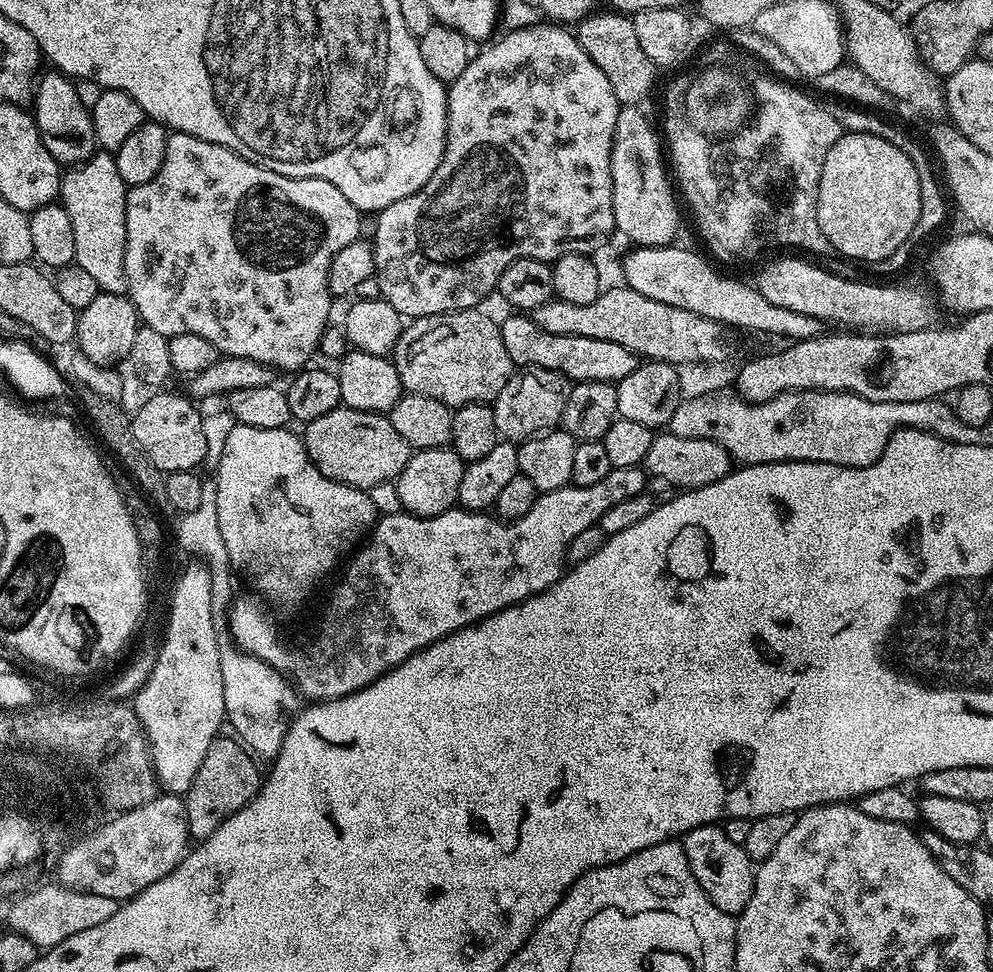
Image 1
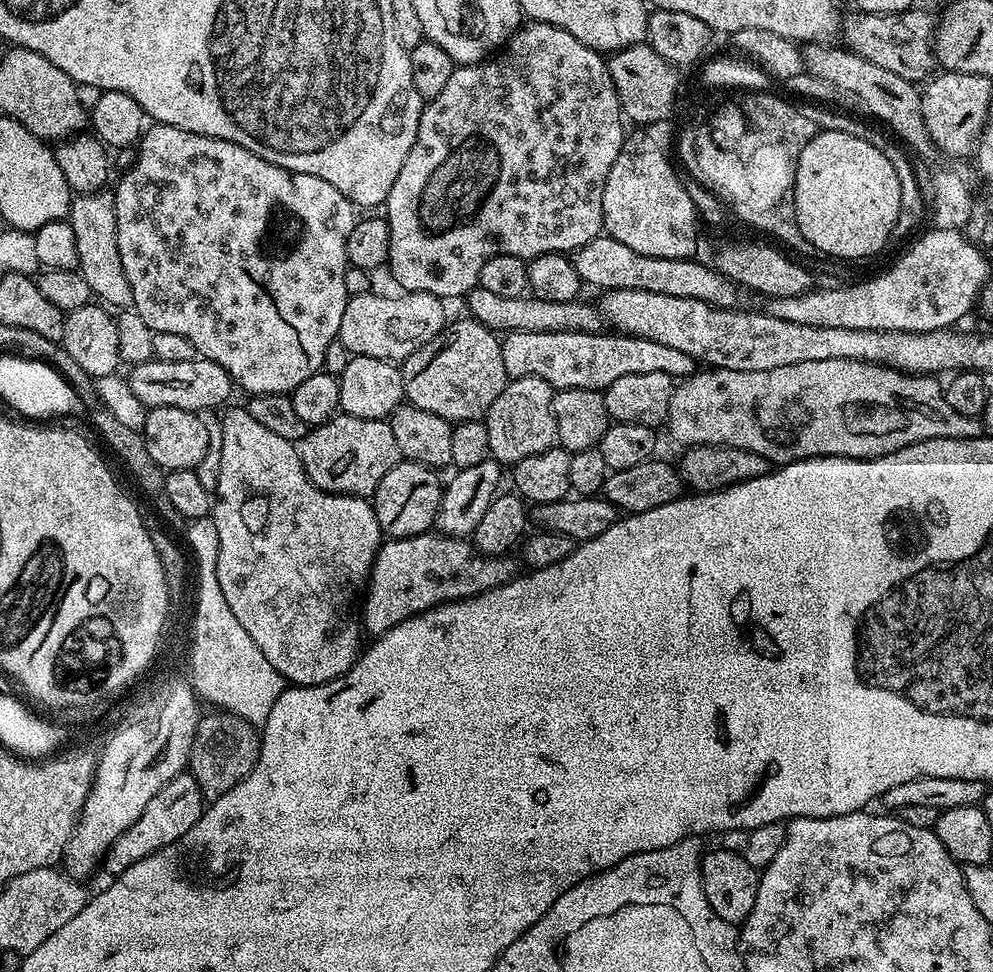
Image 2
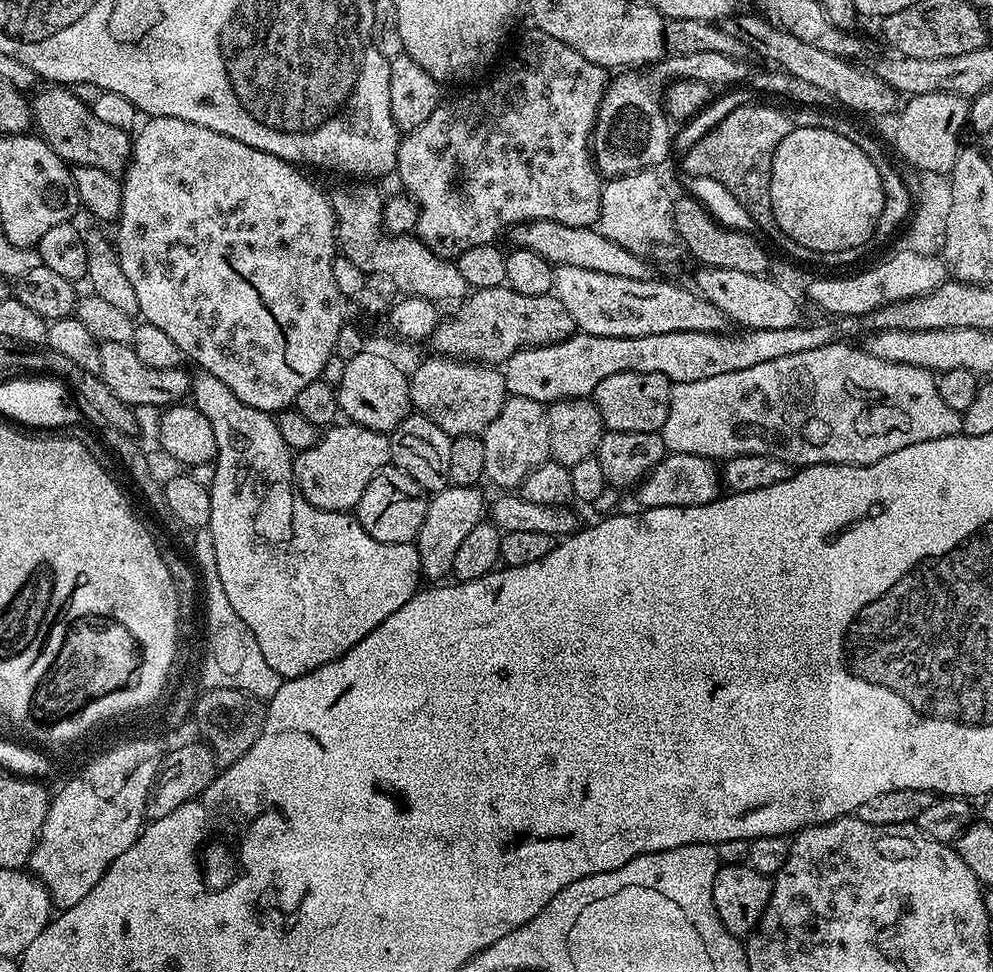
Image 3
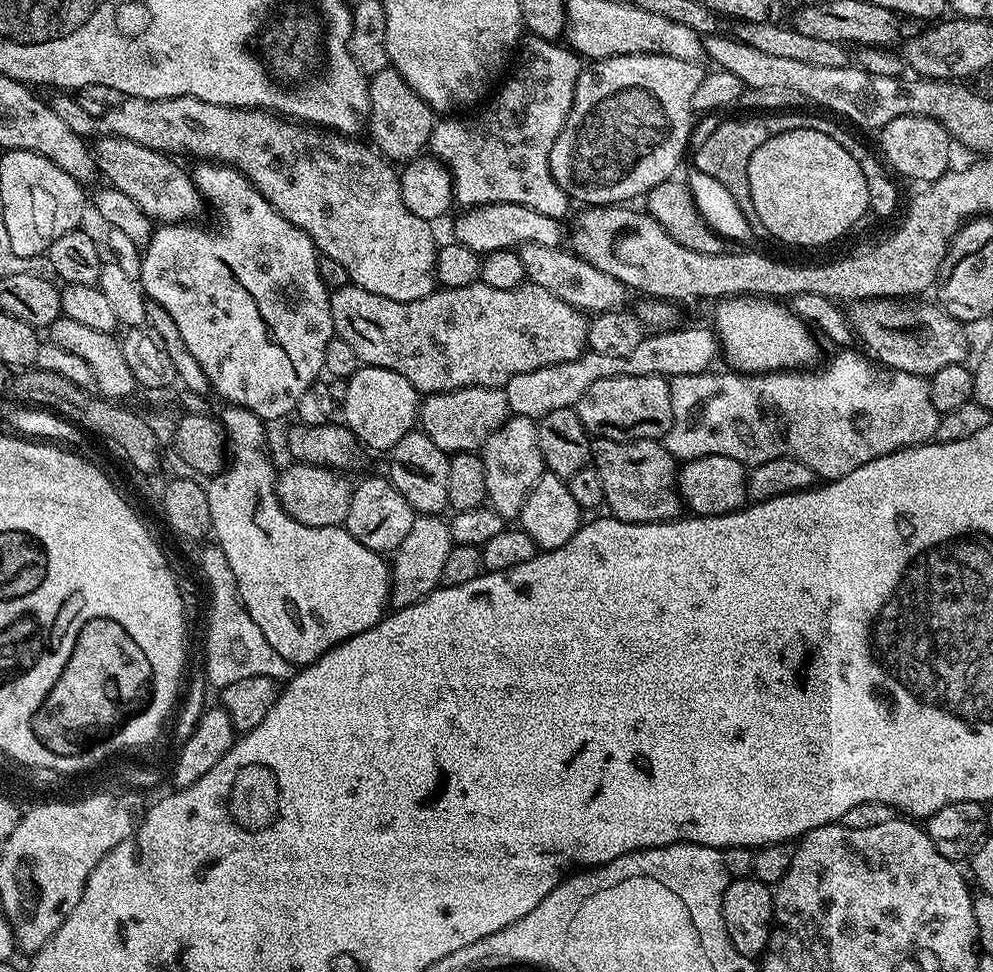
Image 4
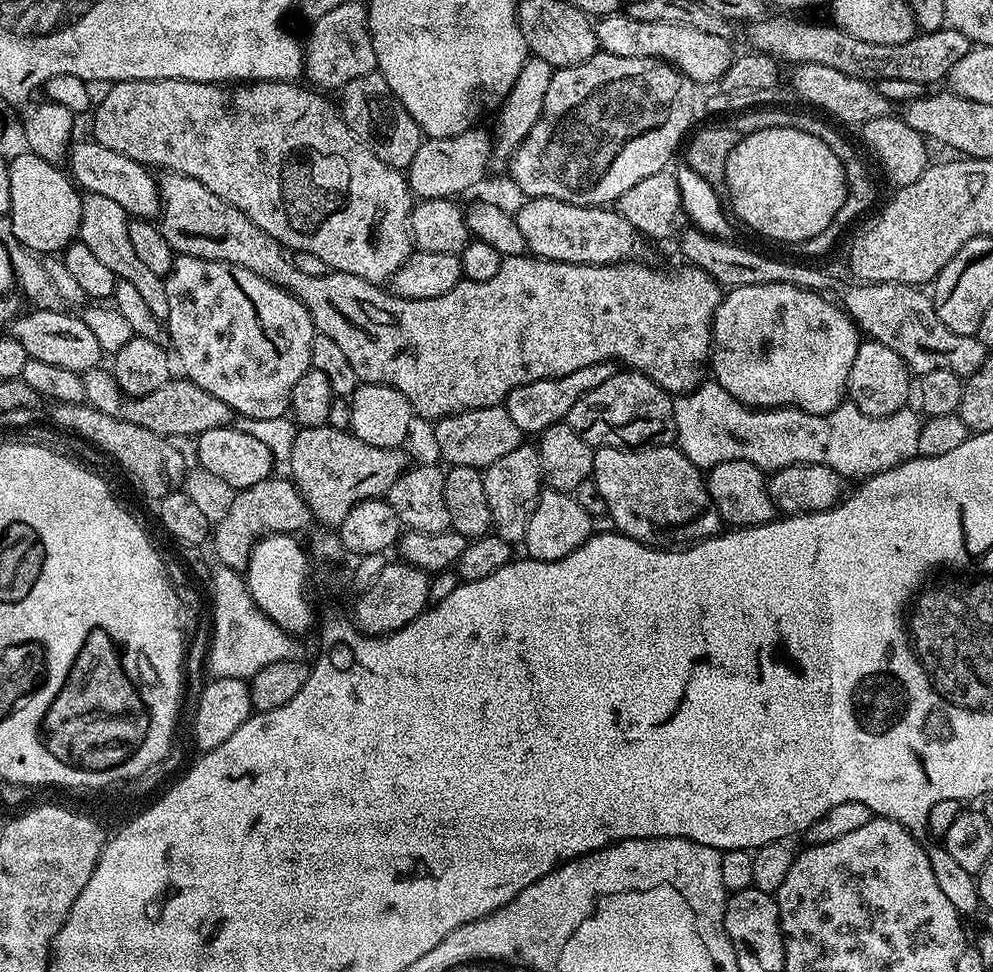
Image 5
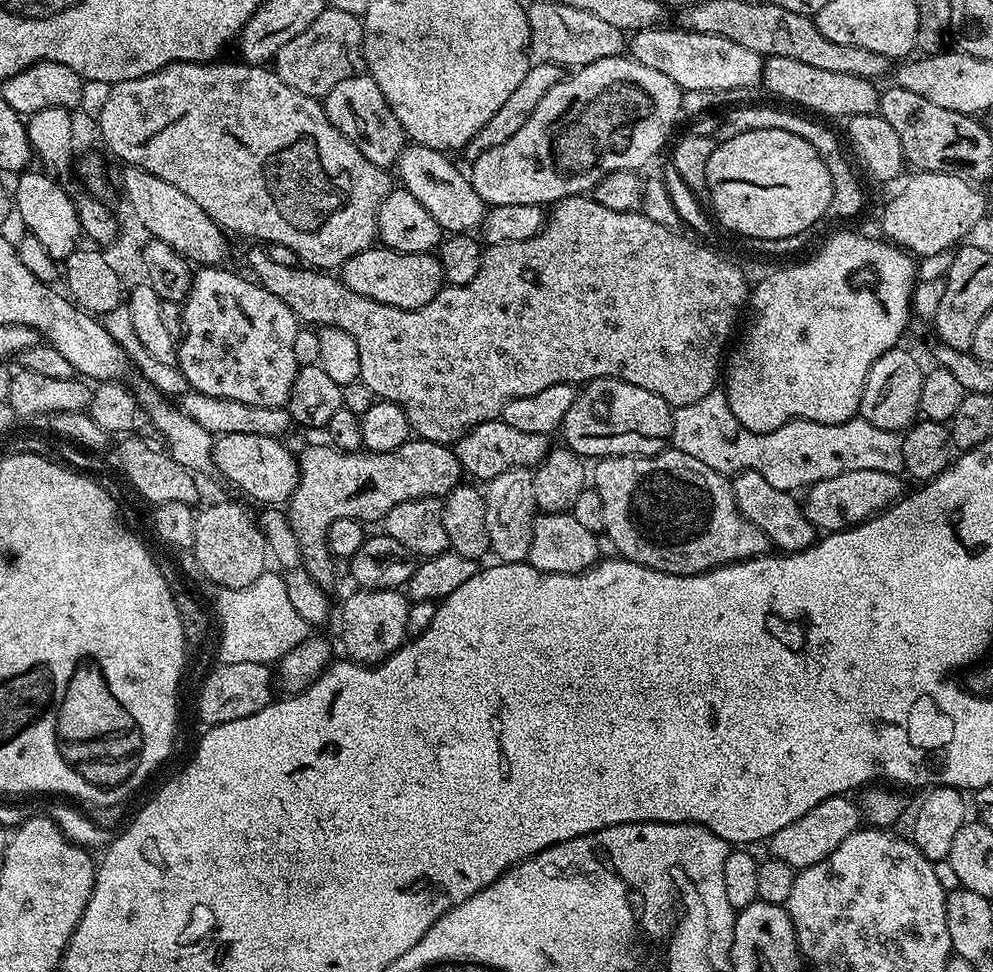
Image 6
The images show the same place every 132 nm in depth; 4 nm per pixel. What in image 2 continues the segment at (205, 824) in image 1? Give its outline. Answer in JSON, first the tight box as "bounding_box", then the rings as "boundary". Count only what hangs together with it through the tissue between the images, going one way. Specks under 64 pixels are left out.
{"bounding_box":[190,710,261,801],"boundary":[[[212,710],[201,715],[196,723],[196,733],[192,743],[190,771],[198,782],[205,801],[217,800],[226,790],[238,786],[250,770],[254,770],[256,759],[260,753],[261,733],[257,725],[246,722],[229,712]]]}

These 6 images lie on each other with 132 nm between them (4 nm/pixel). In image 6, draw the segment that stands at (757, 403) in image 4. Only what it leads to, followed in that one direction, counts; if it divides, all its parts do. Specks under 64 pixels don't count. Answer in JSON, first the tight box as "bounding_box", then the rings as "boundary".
{"bounding_box":[670,390,904,494],"boundary":[[[720,390],[673,411],[670,444],[675,451],[690,454],[690,458],[698,458],[698,462],[706,462],[710,470],[725,474],[757,472],[772,488],[789,494],[795,493],[795,488],[806,490],[811,484],[850,470],[899,473],[904,466],[900,432],[880,430],[861,418],[841,424],[789,420],[773,432],[751,432],[734,418],[728,397]]]}

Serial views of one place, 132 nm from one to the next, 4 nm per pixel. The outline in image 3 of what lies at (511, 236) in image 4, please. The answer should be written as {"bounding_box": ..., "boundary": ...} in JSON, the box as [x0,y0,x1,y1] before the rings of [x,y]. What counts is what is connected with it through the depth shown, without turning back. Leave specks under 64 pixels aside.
{"bounding_box":[511,220,649,279],"boundary":[[[535,220],[529,224],[517,224],[511,229],[512,244],[517,248],[534,250],[534,254],[546,258],[546,262],[561,268],[562,266],[578,266],[582,270],[598,270],[598,274],[614,274],[618,278],[649,279],[649,261],[642,256],[635,256],[626,246],[618,246],[618,242],[610,242],[595,227],[562,226],[549,220]]]}

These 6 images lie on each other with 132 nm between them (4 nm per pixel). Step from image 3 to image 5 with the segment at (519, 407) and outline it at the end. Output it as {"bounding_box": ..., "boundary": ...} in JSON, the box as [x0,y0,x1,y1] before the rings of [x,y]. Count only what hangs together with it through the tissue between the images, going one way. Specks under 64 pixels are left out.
{"bounding_box":[483,442,542,545],"boundary":[[[522,442],[517,448],[510,450],[510,454],[505,454],[503,458],[498,458],[498,462],[483,469],[483,474],[486,502],[490,502],[492,528],[495,535],[513,545],[523,541],[526,526],[530,522],[530,514],[542,491],[539,451],[533,445],[531,448],[528,442]]]}

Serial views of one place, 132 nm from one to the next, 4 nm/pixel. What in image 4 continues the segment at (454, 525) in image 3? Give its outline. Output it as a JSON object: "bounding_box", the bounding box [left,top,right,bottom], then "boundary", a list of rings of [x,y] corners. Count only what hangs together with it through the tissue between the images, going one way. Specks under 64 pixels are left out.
{"bounding_box":[390,515,452,609],"boundary":[[[417,515],[410,526],[410,534],[402,538],[390,560],[390,604],[393,609],[405,608],[426,598],[435,588],[441,587],[442,569],[446,567],[446,558],[452,549],[452,529],[443,515]]]}

